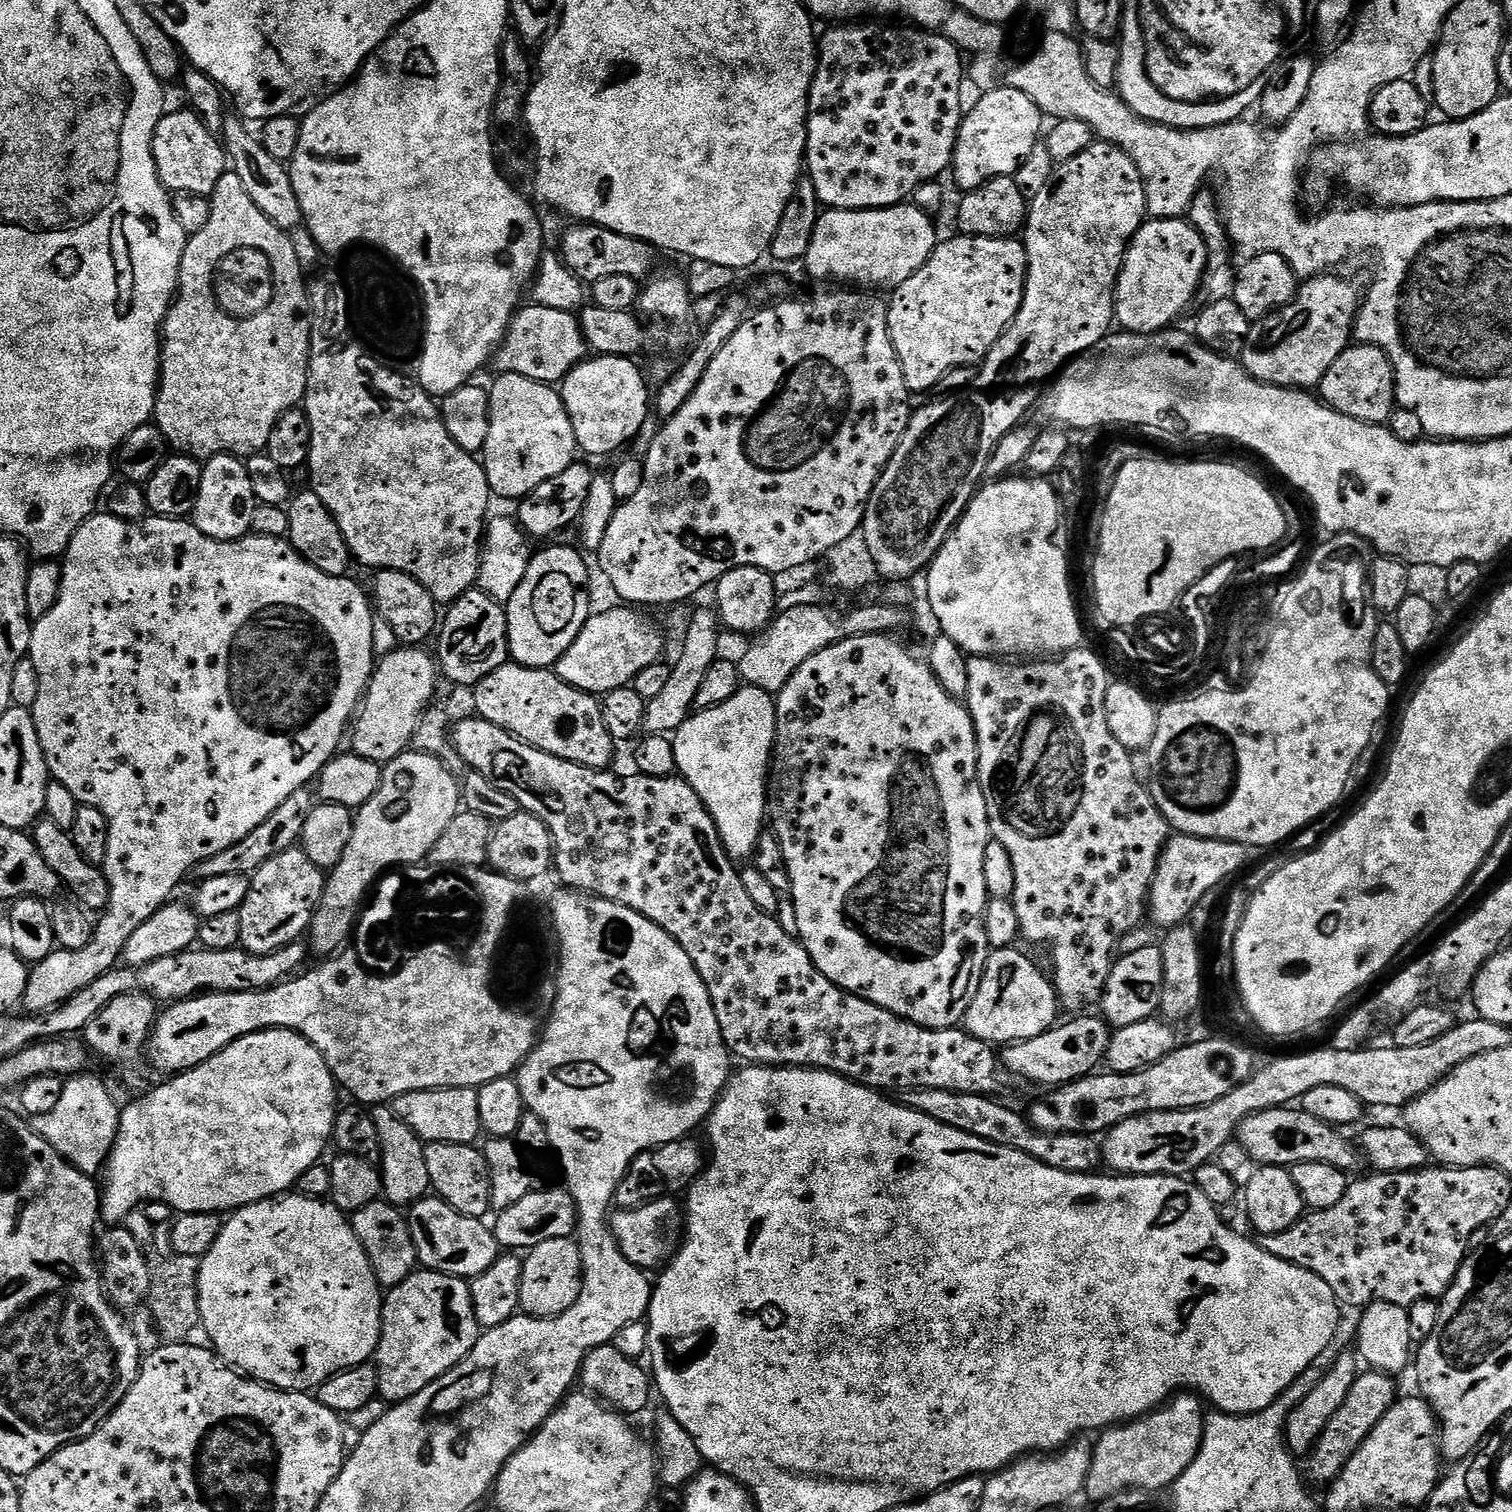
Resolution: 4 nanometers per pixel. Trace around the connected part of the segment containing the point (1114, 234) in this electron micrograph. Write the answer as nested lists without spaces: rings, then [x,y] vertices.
[[[1094,142],[1082,154],[1070,158],[1065,164],[1059,165],[1055,169],[1052,180],[1048,188],[1042,190],[1036,198],[1028,205],[1028,219],[1026,227],[1022,232],[1022,243],[1028,255],[1028,277],[1024,283],[1024,297],[1022,306],[1014,318],[1014,322],[998,338],[998,342],[990,350],[990,354],[985,358],[984,363],[979,365],[976,373],[975,385],[965,391],[957,392],[943,398],[936,398],[933,404],[928,404],[925,408],[917,407],[912,413],[906,434],[898,446],[898,450],[893,454],[892,461],[884,468],[884,473],[878,478],[878,482],[872,491],[872,497],[868,499],[868,508],[864,512],[864,523],[862,528],[866,532],[868,546],[874,564],[881,577],[888,582],[908,582],[911,576],[916,576],[925,571],[931,565],[932,559],[940,553],[940,547],[948,540],[948,536],[955,529],[956,523],[964,517],[964,511],[968,509],[968,504],[975,498],[978,489],[984,480],[984,471],[990,462],[990,454],[996,449],[996,444],[1007,434],[1013,432],[1021,423],[1020,420],[1028,412],[1028,407],[1036,400],[1036,387],[1043,380],[1051,381],[1065,366],[1073,360],[1099,349],[1103,345],[1106,337],[1113,331],[1114,317],[1116,315],[1116,279],[1120,276],[1120,267],[1124,264],[1124,255],[1128,252],[1128,244],[1134,238],[1134,234],[1148,216],[1146,206],[1146,190],[1142,182],[1142,174],[1138,166],[1133,162],[1132,156],[1126,154],[1118,146]]]

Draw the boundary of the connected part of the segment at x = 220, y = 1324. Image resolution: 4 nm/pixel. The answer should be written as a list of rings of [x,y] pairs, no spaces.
[[[285,1194],[283,1196],[273,1196],[270,1200],[263,1200],[257,1204],[251,1204],[245,1208],[238,1208],[231,1213],[223,1221],[218,1238],[214,1242],[214,1246],[210,1246],[210,1250],[205,1254],[200,1262],[200,1277],[198,1278],[198,1302],[200,1303],[200,1323],[202,1332],[208,1335],[207,1343],[211,1345],[217,1356],[221,1360],[225,1360],[237,1372],[254,1380],[259,1380],[262,1384],[267,1384],[269,1388],[281,1388],[283,1392],[307,1392],[321,1388],[334,1374],[338,1374],[347,1368],[353,1368],[359,1364],[367,1364],[376,1355],[376,1347],[380,1344],[380,1321],[382,1319],[382,1289],[380,1283],[376,1280],[374,1270],[370,1266],[370,1258],[366,1258],[366,1250],[362,1246],[362,1242],[358,1238],[358,1234],[354,1234],[351,1219],[345,1213],[341,1212],[335,1204],[327,1199],[316,1200],[313,1196],[302,1196],[299,1194]]]

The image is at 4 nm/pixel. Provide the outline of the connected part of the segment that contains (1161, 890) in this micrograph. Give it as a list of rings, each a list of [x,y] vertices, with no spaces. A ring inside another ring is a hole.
[[[1173,835],[1160,855],[1158,870],[1152,879],[1152,890],[1148,894],[1150,920],[1161,930],[1185,923],[1195,913],[1198,902],[1206,898],[1206,894],[1216,892],[1223,880],[1228,880],[1235,872],[1243,870],[1248,855],[1250,852],[1245,845],[1229,840]]]

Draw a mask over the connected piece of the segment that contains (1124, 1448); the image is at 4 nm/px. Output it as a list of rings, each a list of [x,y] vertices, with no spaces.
[[[1177,1394],[1167,1404],[1157,1408],[1155,1412],[1139,1416],[1137,1420],[1127,1424],[1103,1429],[1094,1440],[1090,1474],[1084,1483],[1086,1496],[1092,1500],[1108,1500],[1111,1496],[1119,1497],[1131,1489],[1143,1489],[1148,1494],[1154,1494],[1159,1488],[1171,1489],[1200,1452],[1205,1423],[1206,1408],[1201,1397],[1196,1394]]]

